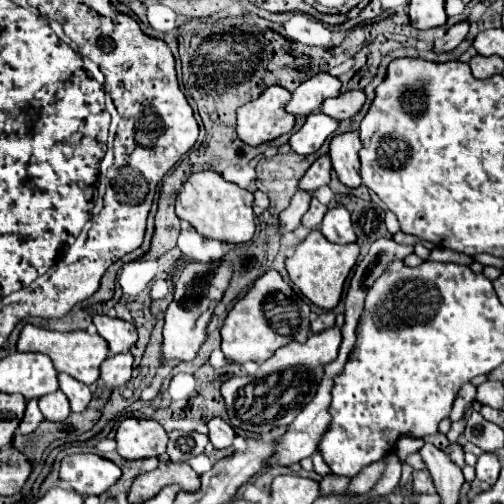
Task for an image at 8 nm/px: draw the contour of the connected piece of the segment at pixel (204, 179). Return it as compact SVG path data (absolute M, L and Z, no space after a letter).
M202 170L190 174L182 184L176 198L176 214L178 218L190 222L204 238L216 238L230 244L242 244L252 240L254 236L254 212L252 212L254 196L248 190L224 180L214 170Z

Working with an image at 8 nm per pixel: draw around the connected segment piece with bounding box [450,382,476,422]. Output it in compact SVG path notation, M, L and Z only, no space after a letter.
M470 382L464 384L464 386L460 388L456 400L454 400L454 408L452 408L452 412L450 412L450 420L452 420L452 422L460 420L462 414L464 414L464 410L474 402L474 398L476 398L476 386L470 384Z

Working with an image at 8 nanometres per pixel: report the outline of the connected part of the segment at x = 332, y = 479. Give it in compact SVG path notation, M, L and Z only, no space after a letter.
M328 474L320 480L320 492L322 494L342 494L350 484L348 476L336 476L336 474Z

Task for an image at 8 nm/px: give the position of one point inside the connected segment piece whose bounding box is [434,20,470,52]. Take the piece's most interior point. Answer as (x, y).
(457, 33)

